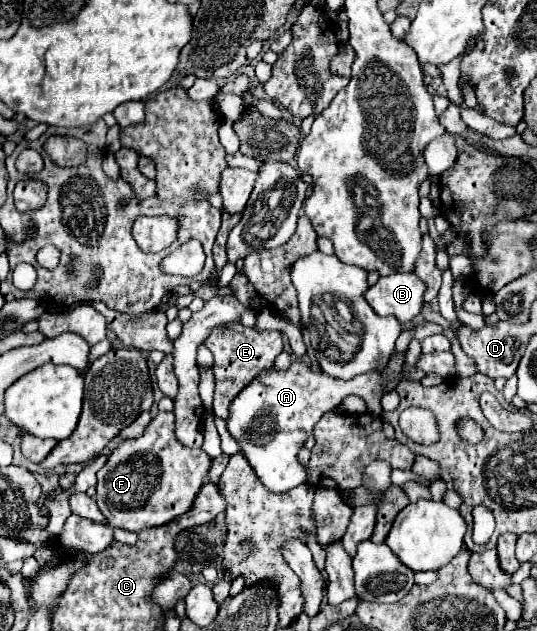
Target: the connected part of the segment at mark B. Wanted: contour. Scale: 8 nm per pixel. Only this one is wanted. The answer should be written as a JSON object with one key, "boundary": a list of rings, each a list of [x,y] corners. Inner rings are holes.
{"boundary":[[[391,274],[369,286],[365,300],[379,316],[395,316],[405,324],[421,312],[423,292],[425,284],[415,274]]]}

